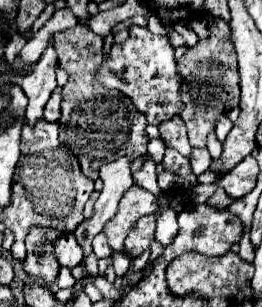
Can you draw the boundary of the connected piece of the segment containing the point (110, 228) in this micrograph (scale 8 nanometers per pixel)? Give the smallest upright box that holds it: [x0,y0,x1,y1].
[105,185,157,251]

